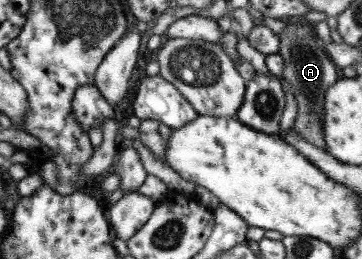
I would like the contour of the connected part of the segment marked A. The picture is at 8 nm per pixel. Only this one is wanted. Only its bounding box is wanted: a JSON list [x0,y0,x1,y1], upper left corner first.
[277,16,339,151]

